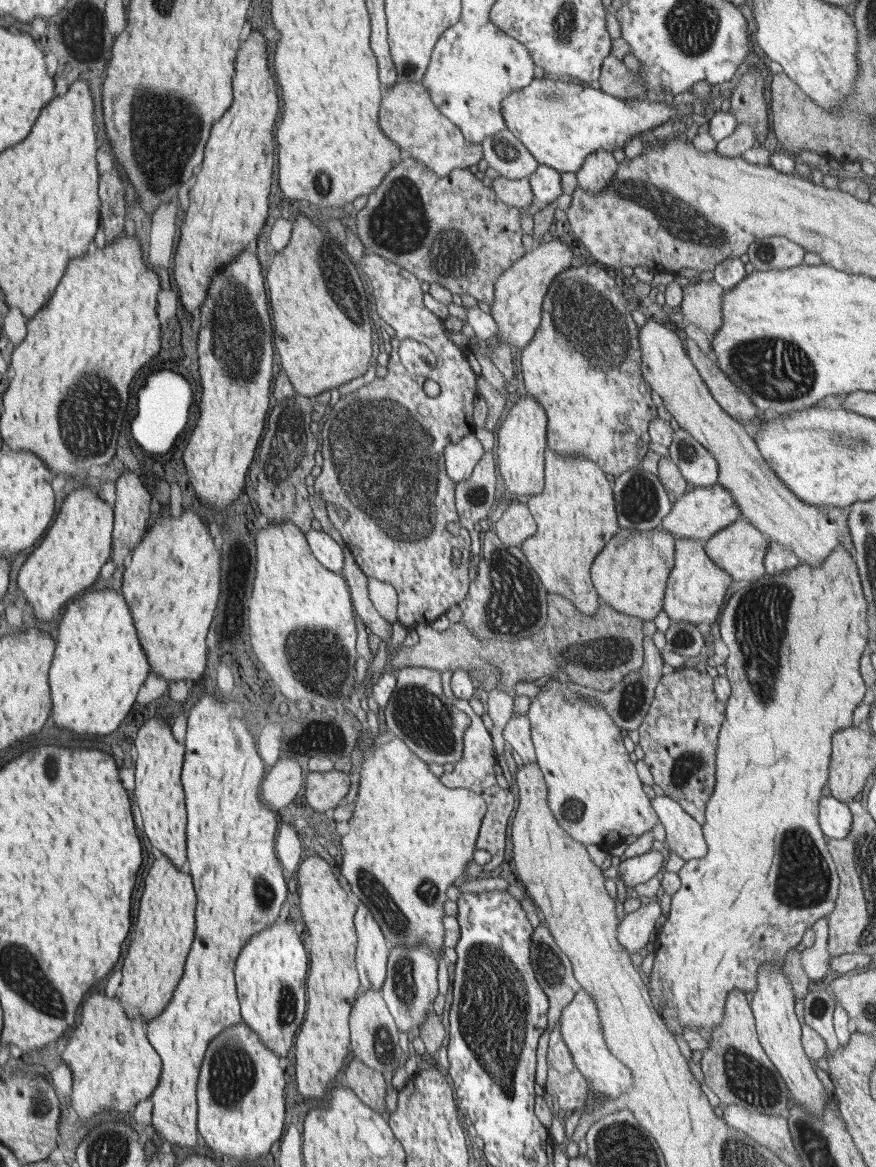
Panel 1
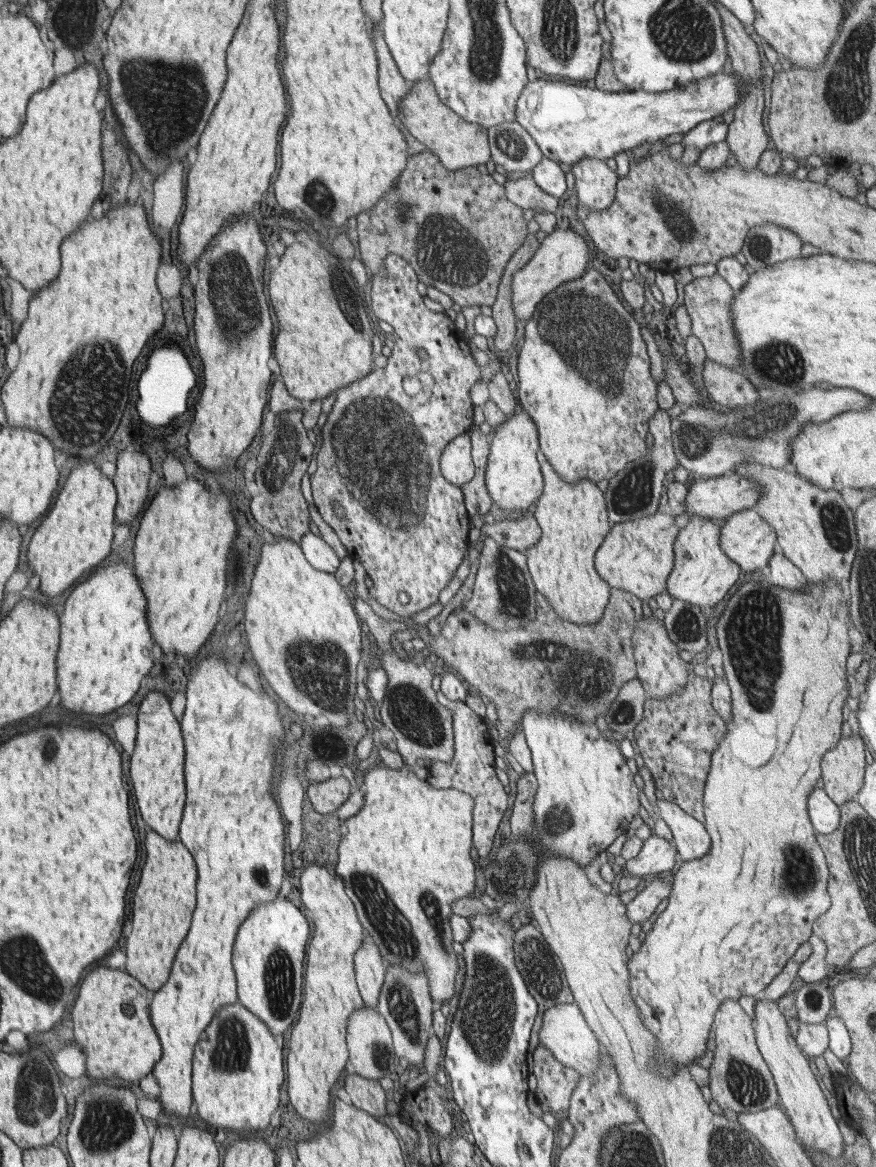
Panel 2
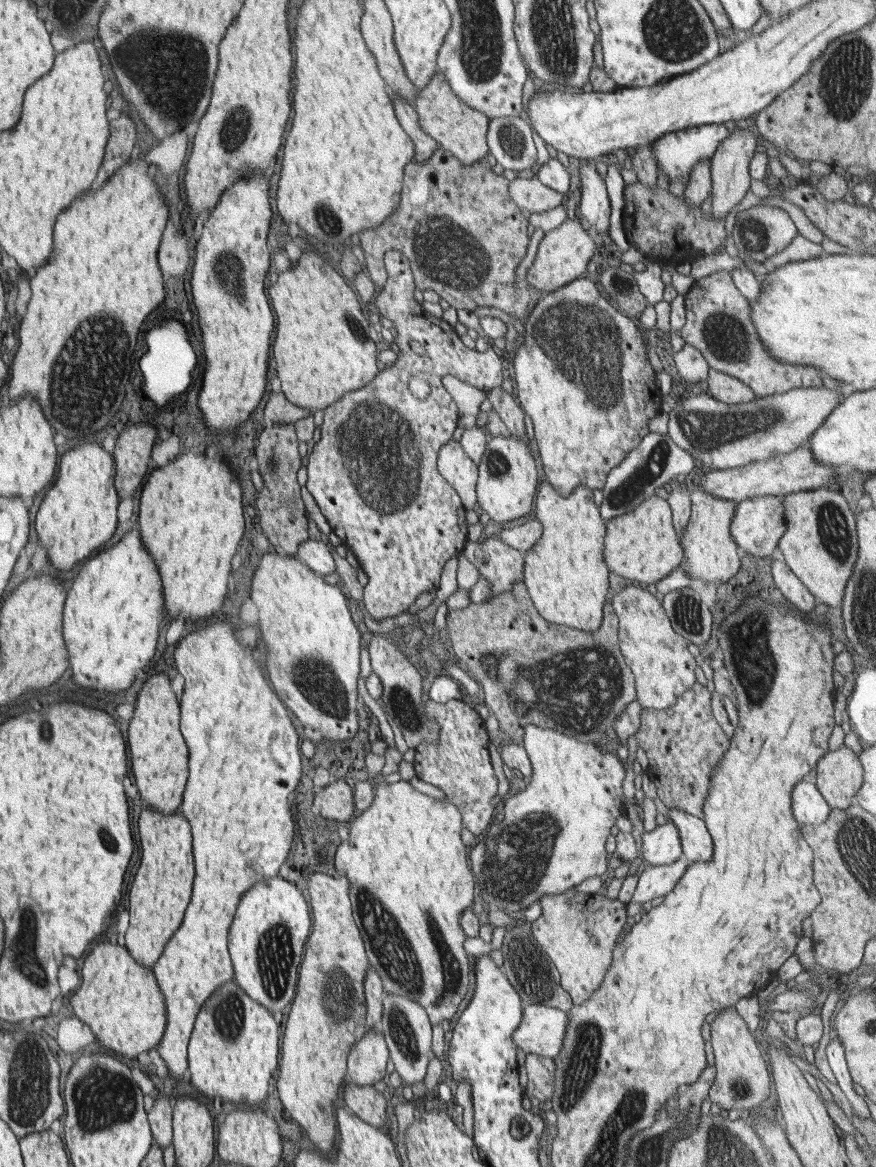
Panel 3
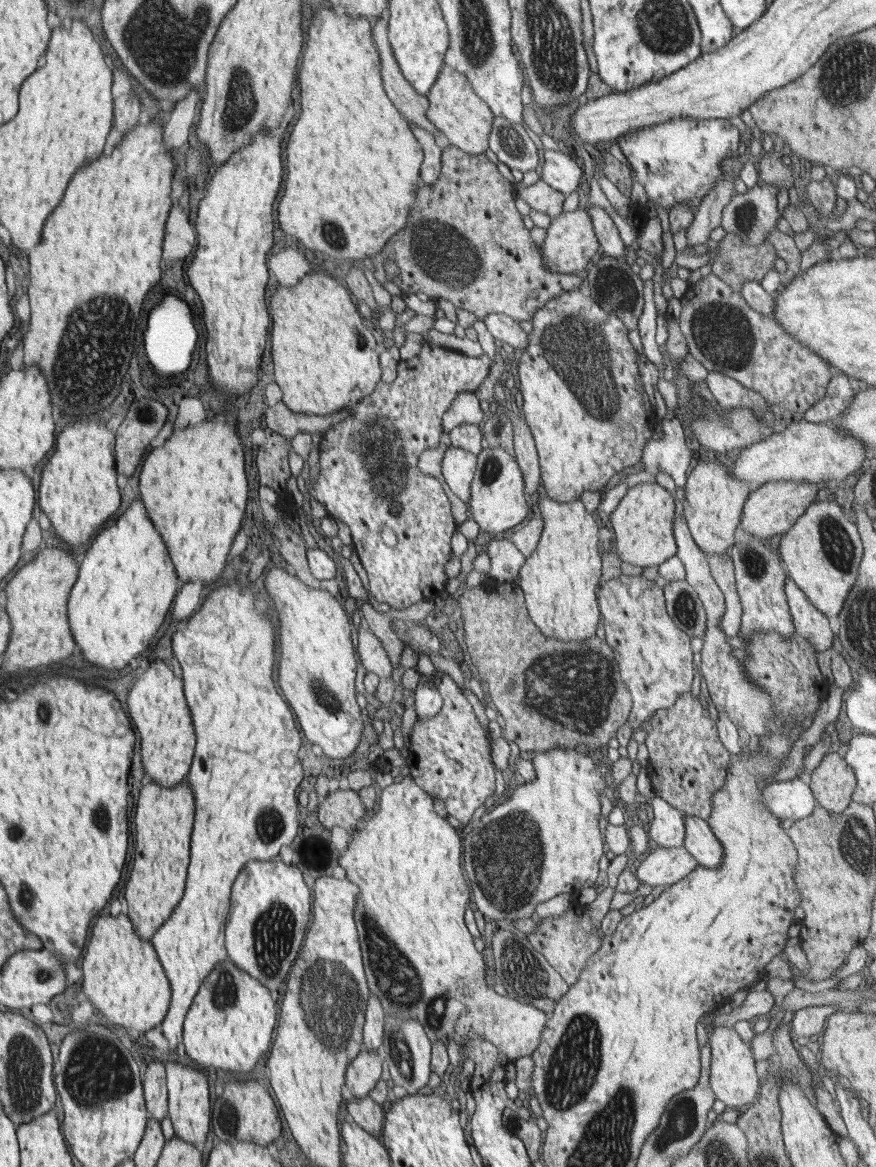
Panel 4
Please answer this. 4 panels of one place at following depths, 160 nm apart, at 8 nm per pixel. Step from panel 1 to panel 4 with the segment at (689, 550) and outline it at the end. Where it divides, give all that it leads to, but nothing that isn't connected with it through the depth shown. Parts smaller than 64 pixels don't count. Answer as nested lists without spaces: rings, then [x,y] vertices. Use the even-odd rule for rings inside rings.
[[[705,455],[702,462],[694,461],[691,465],[684,488],[683,516],[698,548],[707,556],[729,553],[750,486],[733,476],[714,456]]]

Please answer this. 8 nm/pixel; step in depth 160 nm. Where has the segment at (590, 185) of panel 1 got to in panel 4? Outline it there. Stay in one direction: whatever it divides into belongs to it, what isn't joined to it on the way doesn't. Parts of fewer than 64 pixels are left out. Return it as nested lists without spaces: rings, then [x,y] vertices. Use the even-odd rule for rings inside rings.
[[[594,205],[586,209],[599,242],[600,255],[620,258],[625,245],[612,218],[600,206]]]

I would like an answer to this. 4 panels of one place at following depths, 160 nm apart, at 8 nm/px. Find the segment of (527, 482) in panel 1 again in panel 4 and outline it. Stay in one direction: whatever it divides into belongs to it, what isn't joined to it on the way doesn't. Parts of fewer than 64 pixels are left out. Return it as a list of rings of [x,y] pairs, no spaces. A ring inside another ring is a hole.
[[[485,447],[477,456],[477,469],[471,482],[470,514],[480,526],[481,534],[503,537],[506,530],[520,524],[528,516],[531,500],[524,492],[522,469],[505,448]]]

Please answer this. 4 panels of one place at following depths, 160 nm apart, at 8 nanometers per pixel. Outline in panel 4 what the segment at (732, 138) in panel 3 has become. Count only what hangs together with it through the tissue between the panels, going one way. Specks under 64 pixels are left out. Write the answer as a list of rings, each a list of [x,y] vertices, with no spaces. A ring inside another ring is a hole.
[[[739,156],[724,160],[721,175],[713,189],[708,191],[708,194],[700,201],[694,219],[687,229],[688,246],[686,250],[692,249],[698,244],[706,244],[709,242],[711,233],[720,229],[724,207],[732,202],[732,197],[736,193],[734,176],[739,174],[742,167]]]

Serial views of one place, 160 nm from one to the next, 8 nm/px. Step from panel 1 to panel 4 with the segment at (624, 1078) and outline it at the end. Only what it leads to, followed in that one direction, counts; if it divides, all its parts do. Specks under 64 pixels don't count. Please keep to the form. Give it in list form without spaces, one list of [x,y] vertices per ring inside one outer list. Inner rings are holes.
[[[410,775],[404,776],[401,782],[396,782],[379,789],[380,797],[378,800],[378,810],[370,817],[360,822],[359,826],[351,834],[352,841],[341,855],[339,855],[339,865],[346,870],[346,878],[353,882],[358,888],[358,894],[353,912],[355,923],[357,926],[360,946],[362,946],[362,954],[364,954],[364,968],[366,968],[366,978],[368,978],[368,986],[370,992],[376,994],[382,1002],[382,1008],[386,1014],[392,1014],[398,1021],[416,1020],[425,1028],[428,1040],[435,1043],[441,1041],[447,1047],[450,1040],[458,1043],[460,1053],[466,1043],[480,1038],[486,1040],[490,1044],[496,1046],[500,1053],[503,1053],[508,1060],[531,1056],[536,1051],[536,1047],[540,1045],[541,1032],[546,1026],[550,1014],[532,1006],[524,1004],[510,998],[503,998],[493,987],[488,987],[484,977],[488,974],[484,970],[484,960],[482,953],[474,947],[472,935],[465,923],[465,910],[471,900],[471,887],[468,886],[467,878],[463,872],[462,848],[463,839],[462,831],[456,830],[448,823],[446,817],[439,816],[434,811],[433,798],[418,786]]]

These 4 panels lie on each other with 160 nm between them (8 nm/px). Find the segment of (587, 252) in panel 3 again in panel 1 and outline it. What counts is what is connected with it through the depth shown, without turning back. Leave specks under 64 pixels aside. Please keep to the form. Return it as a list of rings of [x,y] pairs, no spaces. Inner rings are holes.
[[[553,240],[548,243],[538,244],[527,251],[510,267],[505,270],[494,282],[494,294],[491,306],[492,318],[497,324],[497,338],[507,342],[512,350],[523,350],[525,346],[534,338],[536,330],[541,323],[542,307],[544,297],[550,288],[551,282],[557,277],[559,272],[578,263],[574,258],[570,245],[559,240]]]

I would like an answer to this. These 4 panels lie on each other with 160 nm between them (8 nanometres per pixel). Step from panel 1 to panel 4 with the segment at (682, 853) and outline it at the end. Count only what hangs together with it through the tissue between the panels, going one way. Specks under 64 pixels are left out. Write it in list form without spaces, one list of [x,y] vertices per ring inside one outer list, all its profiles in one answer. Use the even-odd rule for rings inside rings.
[[[684,815],[685,839],[684,848],[699,865],[718,868],[722,864],[724,849],[718,842],[706,820],[699,816]]]

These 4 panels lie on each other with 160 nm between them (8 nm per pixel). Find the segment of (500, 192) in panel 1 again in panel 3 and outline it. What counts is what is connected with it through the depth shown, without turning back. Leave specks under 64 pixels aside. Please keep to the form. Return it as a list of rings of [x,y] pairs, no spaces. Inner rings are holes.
[[[537,177],[520,178],[509,182],[509,195],[520,207],[531,213],[546,212],[562,204],[563,194],[548,188]]]

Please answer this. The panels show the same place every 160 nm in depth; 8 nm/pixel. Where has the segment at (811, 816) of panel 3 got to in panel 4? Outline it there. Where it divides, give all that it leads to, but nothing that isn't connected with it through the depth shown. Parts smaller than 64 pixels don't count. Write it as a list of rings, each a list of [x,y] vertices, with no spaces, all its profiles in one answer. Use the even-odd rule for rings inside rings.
[[[798,777],[765,786],[763,801],[778,818],[787,823],[806,818],[819,806],[810,785]]]

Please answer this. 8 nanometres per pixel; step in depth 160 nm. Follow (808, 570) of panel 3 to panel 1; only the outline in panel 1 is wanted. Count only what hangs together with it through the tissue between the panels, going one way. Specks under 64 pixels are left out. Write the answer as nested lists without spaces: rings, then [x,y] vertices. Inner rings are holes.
[[[651,317],[647,318],[644,326],[639,328],[638,340],[641,346],[641,375],[652,391],[656,392],[663,400],[666,410],[678,422],[680,428],[687,430],[706,450],[709,450],[718,463],[717,483],[723,486],[740,507],[741,514],[752,526],[766,535],[769,541],[778,541],[788,550],[797,554],[800,563],[812,568],[824,564],[828,555],[838,546],[844,545],[850,552],[854,552],[853,540],[849,532],[847,519],[840,508],[835,506],[816,506],[806,504],[800,500],[763,459],[755,440],[750,436],[746,425],[732,418],[711,395],[708,385],[699,375],[699,372],[690,361],[687,350],[678,337],[678,333],[667,326],[662,326]]]

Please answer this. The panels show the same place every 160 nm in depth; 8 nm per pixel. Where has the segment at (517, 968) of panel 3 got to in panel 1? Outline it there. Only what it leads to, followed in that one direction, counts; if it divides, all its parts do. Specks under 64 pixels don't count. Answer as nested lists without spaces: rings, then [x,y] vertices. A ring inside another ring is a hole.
[[[540,924],[535,928],[531,938],[531,963],[537,978],[544,992],[549,998],[549,1011],[547,1014],[547,1029],[553,1030],[558,1022],[562,1009],[572,1002],[576,993],[581,989],[581,984],[576,980],[573,973],[573,966],[568,956],[556,944],[550,929],[545,924]]]

